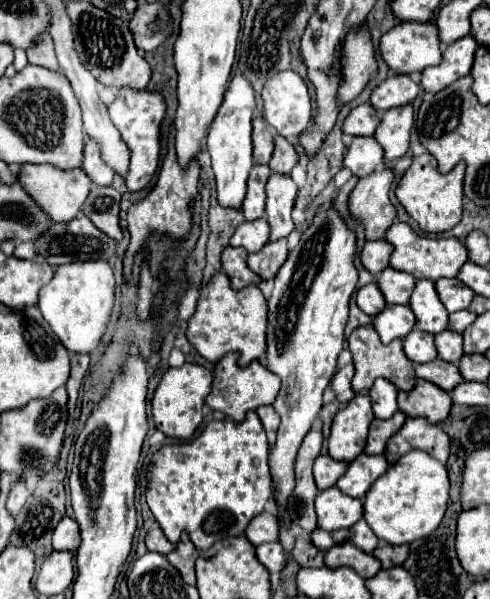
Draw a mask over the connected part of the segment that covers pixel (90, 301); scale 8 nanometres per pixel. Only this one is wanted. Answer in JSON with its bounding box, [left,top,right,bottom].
[39,261,115,353]

